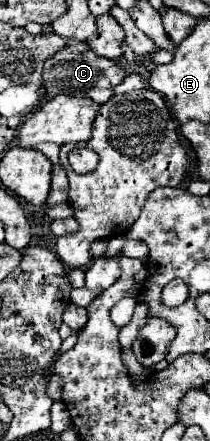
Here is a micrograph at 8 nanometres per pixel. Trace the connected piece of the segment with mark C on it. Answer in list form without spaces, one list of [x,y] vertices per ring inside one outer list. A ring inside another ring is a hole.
[[[70,40],[66,48],[58,54],[54,54],[50,60],[44,64],[44,86],[50,96],[56,94],[72,94],[72,96],[88,96],[98,104],[104,104],[106,100],[112,98],[114,88],[126,78],[126,72],[120,64],[114,60],[96,56],[88,44]]]

